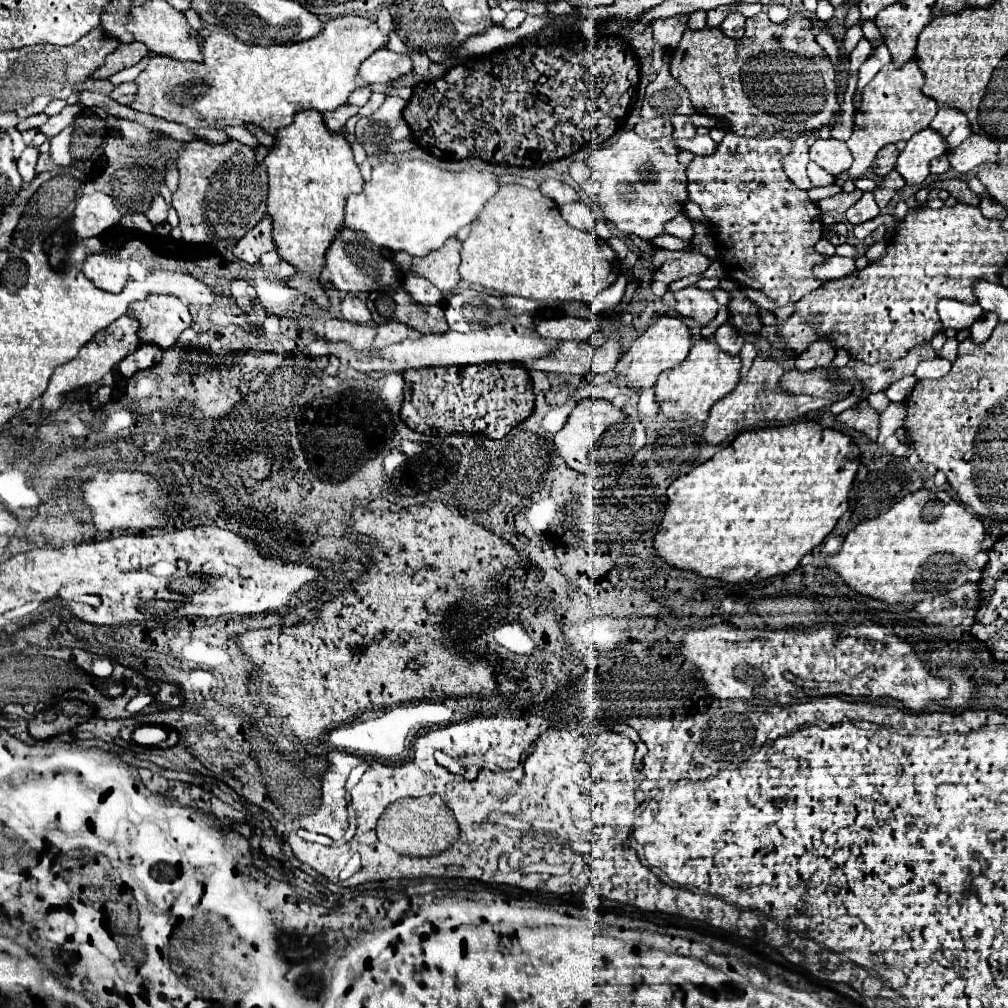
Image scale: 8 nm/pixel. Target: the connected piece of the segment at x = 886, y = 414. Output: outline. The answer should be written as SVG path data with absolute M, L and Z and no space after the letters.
M889 403L889 407L881 413L881 429L879 429L879 439L877 443L883 445L887 437L891 437L899 427L903 427L905 421L905 403Z

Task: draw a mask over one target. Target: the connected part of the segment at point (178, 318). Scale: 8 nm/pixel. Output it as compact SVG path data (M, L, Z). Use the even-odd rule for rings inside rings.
M175 295L149 297L147 301L135 301L127 311L131 317L139 317L141 343L153 343L161 349L175 345L173 341L191 325L191 311Z

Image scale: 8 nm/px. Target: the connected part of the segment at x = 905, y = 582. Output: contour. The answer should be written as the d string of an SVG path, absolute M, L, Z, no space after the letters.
M917 489L915 493L909 493L899 503L895 503L887 513L861 521L855 529L851 529L843 541L841 551L829 557L827 565L839 573L843 581L857 593L887 603L921 603L923 599L937 597L953 587L967 583L967 575L975 567L975 555L981 551L985 537L985 523L979 517L967 513L967 509L947 491Z

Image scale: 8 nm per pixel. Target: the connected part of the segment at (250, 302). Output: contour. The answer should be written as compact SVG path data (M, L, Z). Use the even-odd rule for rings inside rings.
M243 279L231 281L229 293L235 297L235 301L239 301L239 305L243 307L243 311L245 311L247 315L251 315L251 317L249 317L249 323L251 323L253 327L257 327L257 323L267 317L267 313L265 313L263 309L257 309L259 305L255 303L255 299L257 299L255 289L253 289L247 281L243 281Z

